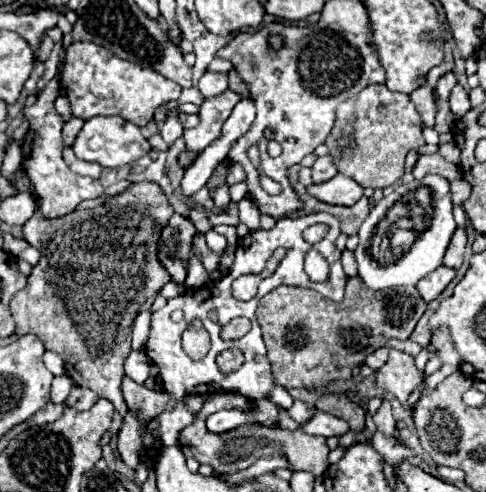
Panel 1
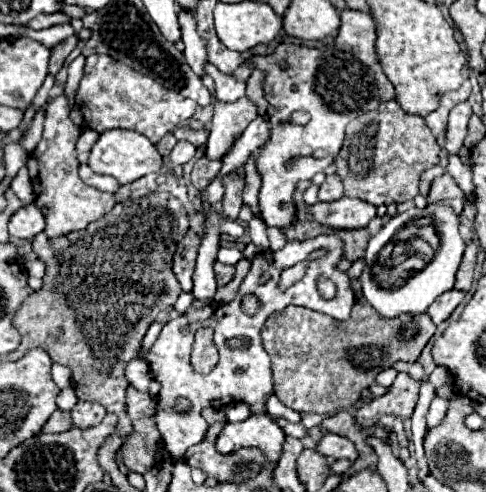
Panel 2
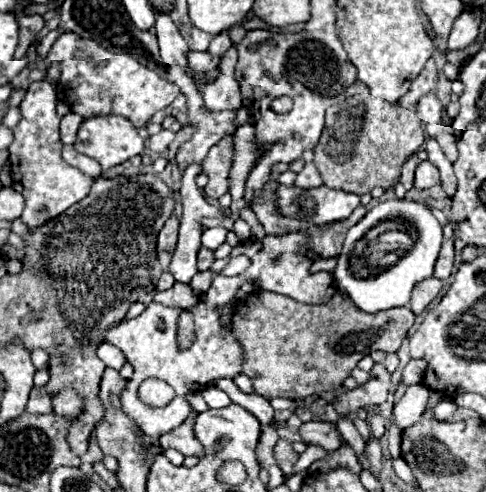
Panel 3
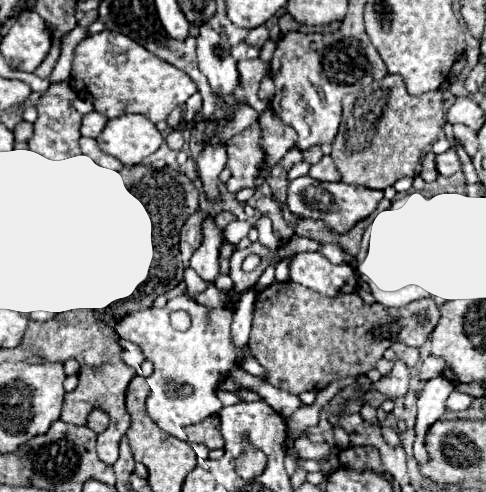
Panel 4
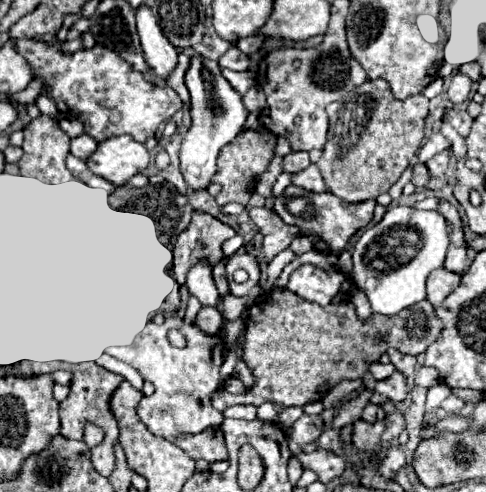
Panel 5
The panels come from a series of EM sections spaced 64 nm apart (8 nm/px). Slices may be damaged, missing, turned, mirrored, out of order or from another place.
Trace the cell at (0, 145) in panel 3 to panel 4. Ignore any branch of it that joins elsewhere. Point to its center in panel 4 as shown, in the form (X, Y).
(23, 132)

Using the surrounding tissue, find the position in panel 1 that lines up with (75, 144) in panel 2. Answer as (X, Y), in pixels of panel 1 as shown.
(62, 132)

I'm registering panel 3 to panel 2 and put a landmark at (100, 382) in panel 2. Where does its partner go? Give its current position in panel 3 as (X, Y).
(77, 364)

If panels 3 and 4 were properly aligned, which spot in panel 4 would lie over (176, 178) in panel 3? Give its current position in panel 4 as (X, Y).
(196, 172)

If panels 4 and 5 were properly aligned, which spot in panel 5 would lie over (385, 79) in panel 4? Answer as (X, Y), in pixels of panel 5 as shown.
(370, 85)

